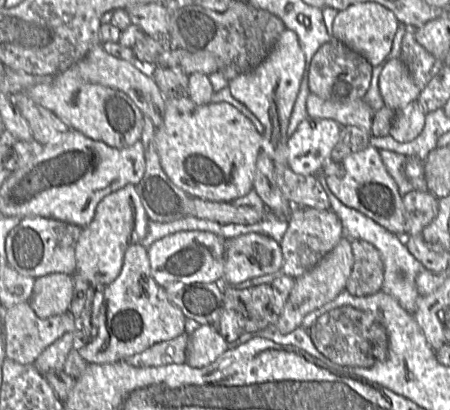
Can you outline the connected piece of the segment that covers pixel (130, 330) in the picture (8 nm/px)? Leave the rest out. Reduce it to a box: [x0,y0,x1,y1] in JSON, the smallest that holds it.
[78,244,185,363]

